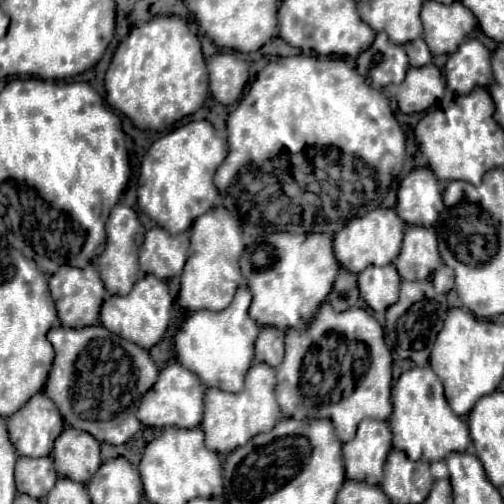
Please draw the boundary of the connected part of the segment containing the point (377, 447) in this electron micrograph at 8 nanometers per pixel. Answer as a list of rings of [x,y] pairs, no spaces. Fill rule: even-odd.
[[[361,421],[355,439],[343,445],[347,479],[363,481],[367,485],[379,485],[383,479],[383,465],[389,449],[391,429],[387,421]]]

